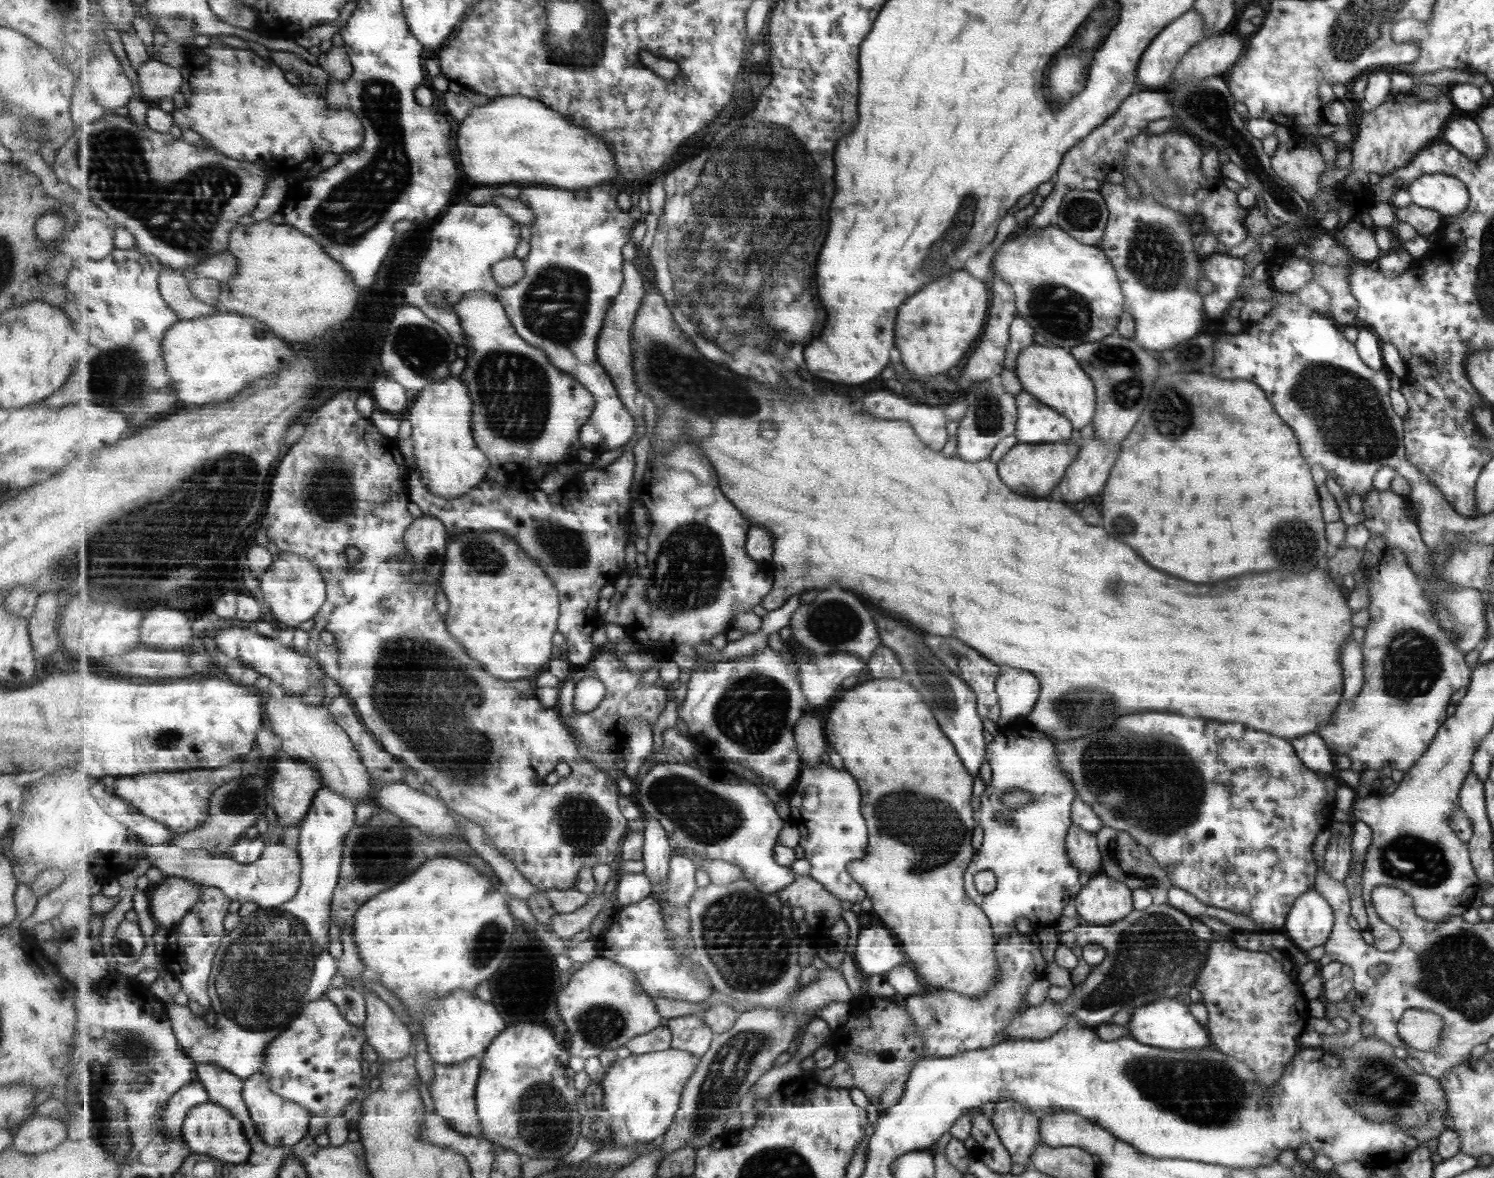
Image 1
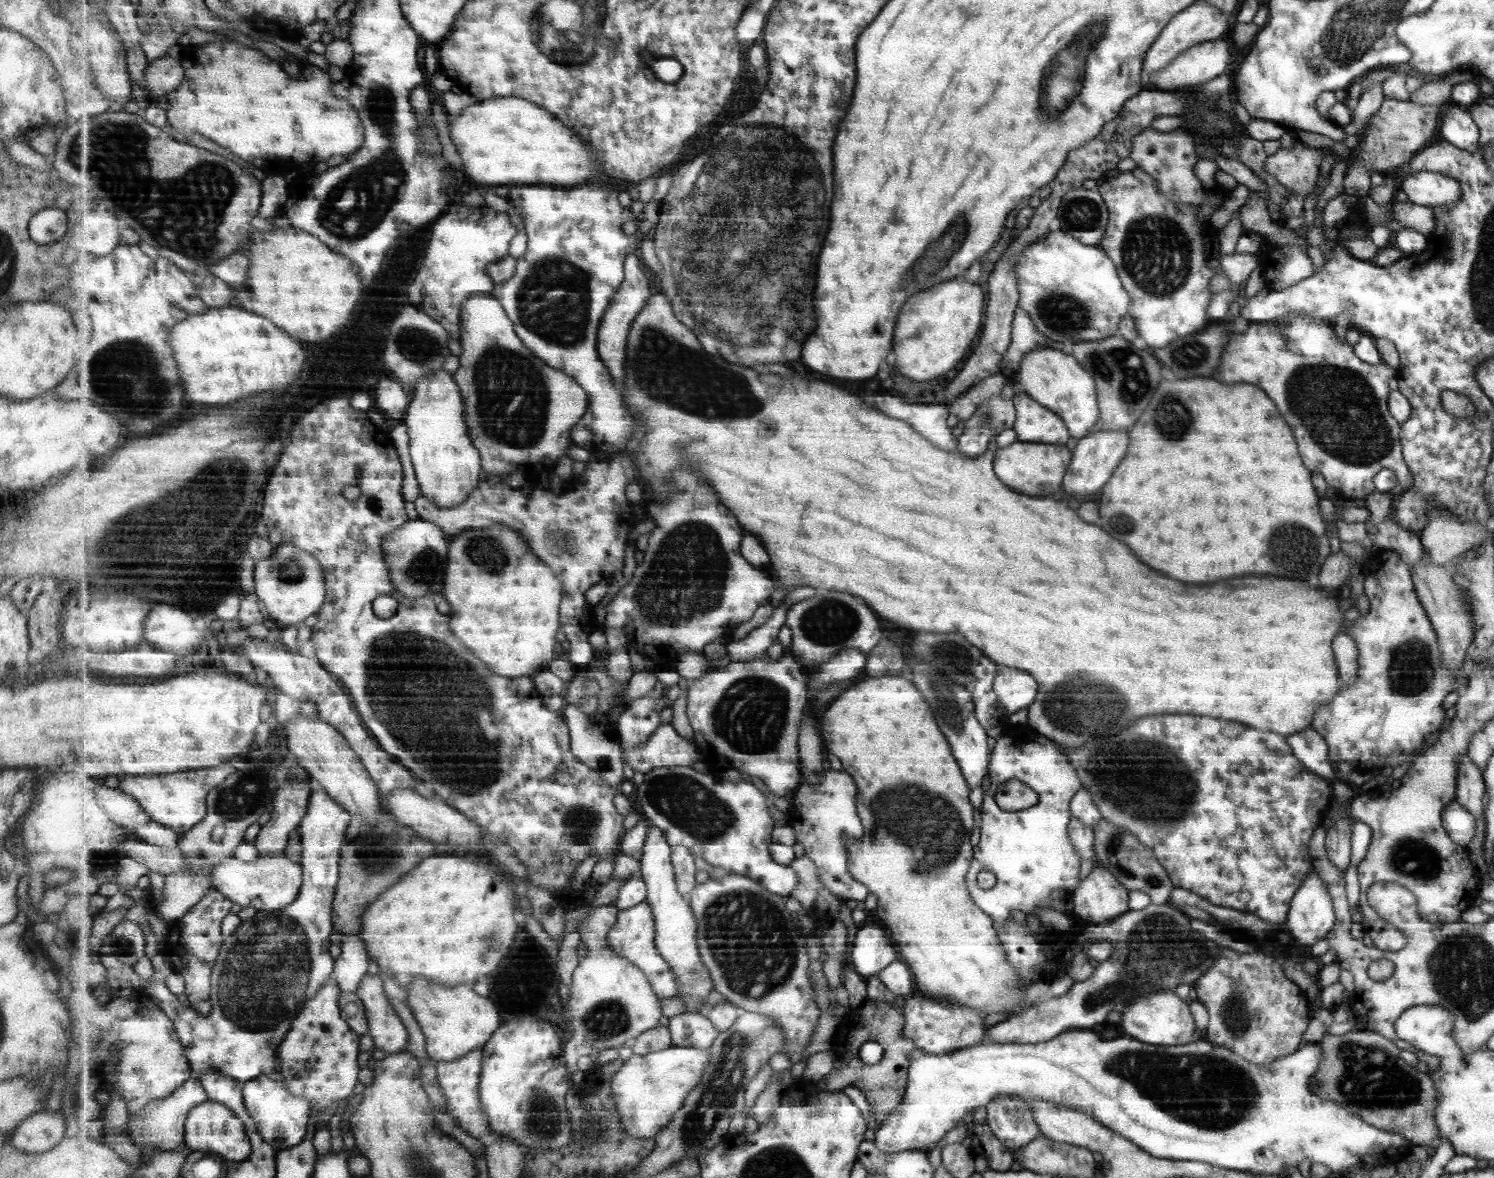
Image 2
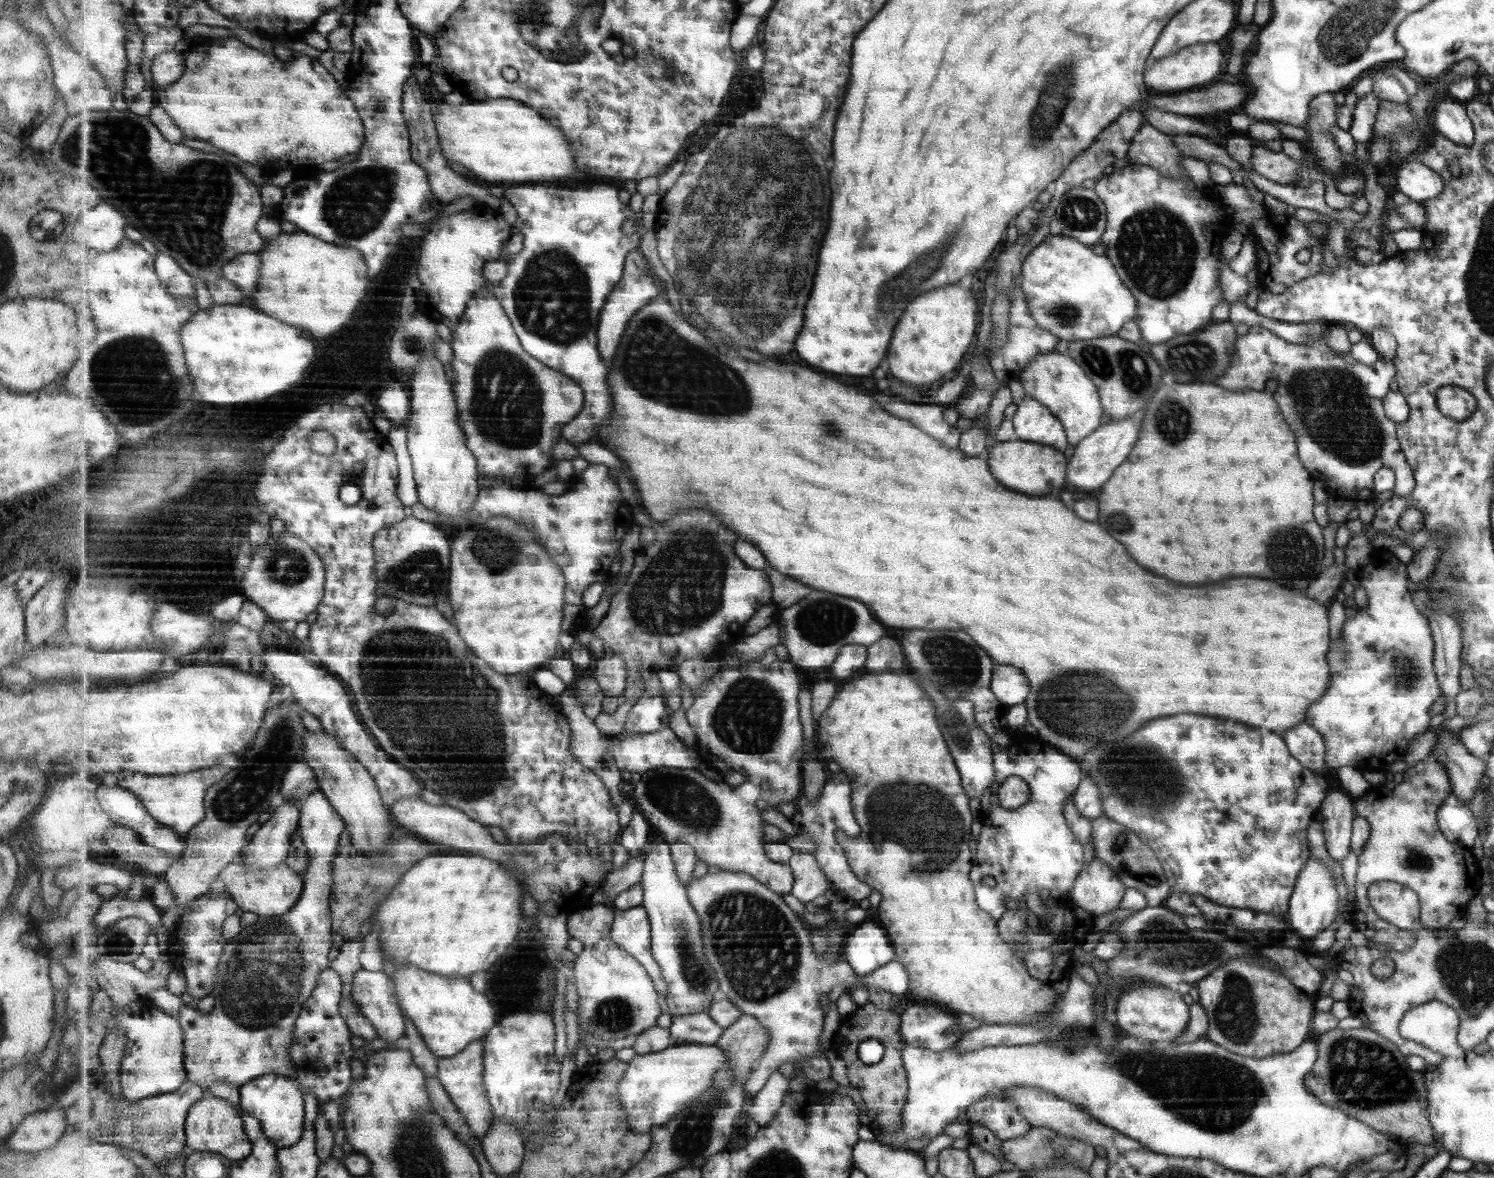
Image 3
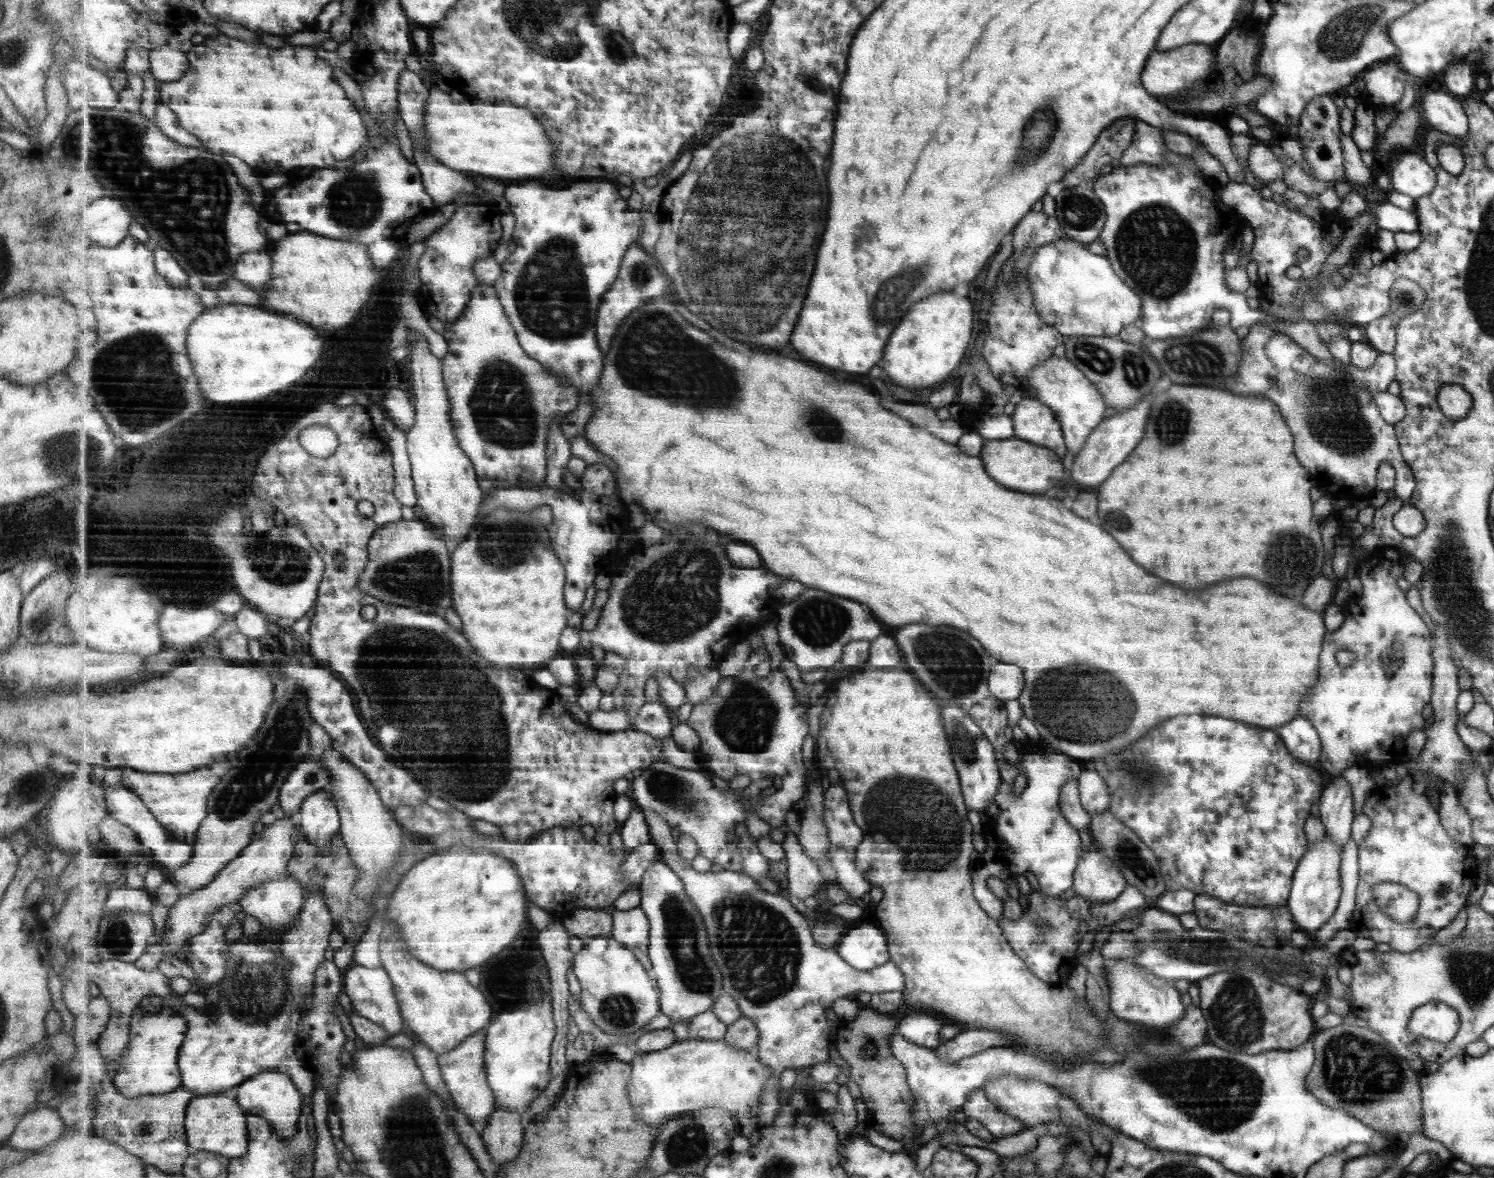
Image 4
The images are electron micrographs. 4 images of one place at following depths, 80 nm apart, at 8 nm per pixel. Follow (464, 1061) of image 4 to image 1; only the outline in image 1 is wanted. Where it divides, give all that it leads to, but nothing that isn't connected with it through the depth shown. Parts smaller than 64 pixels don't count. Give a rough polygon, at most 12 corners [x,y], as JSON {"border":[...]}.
{"border":[[482,1057],[436,1063],[430,1097],[453,1129],[484,1137]]}

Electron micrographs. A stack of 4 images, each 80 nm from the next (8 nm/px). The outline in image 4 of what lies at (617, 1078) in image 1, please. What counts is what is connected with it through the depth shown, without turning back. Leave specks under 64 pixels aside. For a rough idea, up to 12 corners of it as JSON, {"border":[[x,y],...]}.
{"border":[[678,1041],[637,1056],[627,1090],[640,1123],[723,1108],[761,1133],[756,1050]]}

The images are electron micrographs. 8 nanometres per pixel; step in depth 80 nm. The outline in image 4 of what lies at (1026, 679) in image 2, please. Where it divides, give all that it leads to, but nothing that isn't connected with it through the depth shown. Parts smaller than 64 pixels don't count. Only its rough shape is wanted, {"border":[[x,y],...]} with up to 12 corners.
{"border":[[993,662],[990,693],[1015,700],[1026,684],[1021,668]]}

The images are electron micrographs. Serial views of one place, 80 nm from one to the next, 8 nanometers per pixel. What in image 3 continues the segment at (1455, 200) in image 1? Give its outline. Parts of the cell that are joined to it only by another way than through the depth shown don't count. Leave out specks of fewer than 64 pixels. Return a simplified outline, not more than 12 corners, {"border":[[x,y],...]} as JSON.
{"border":[[1418,159],[1399,165],[1399,193],[1419,204],[1439,196],[1442,178]]}

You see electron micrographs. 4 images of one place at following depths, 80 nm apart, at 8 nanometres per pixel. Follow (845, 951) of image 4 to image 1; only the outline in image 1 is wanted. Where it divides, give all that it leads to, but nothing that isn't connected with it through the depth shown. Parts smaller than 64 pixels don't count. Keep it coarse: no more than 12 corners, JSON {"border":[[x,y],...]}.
{"border":[[885,926],[859,930],[854,963],[866,977],[909,965]]}

